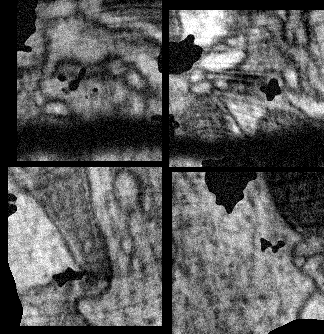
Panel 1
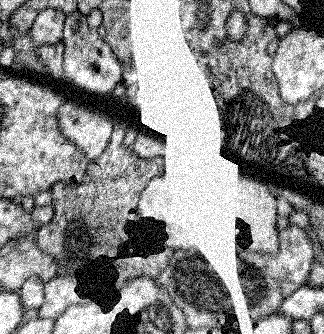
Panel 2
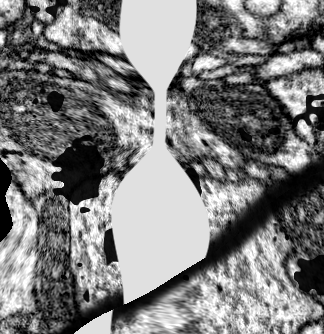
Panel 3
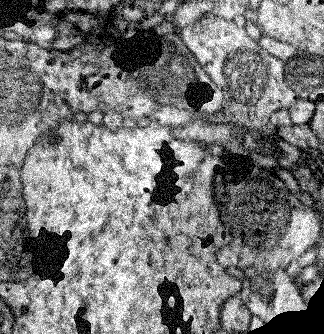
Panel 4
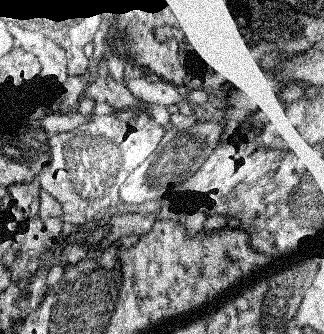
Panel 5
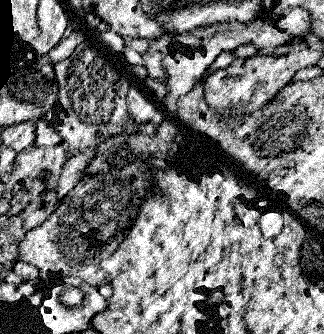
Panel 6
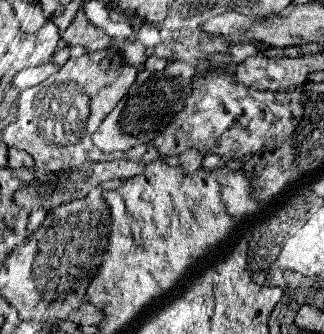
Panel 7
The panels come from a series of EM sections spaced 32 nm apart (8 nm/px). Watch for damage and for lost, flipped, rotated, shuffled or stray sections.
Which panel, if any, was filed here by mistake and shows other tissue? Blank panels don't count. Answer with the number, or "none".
2

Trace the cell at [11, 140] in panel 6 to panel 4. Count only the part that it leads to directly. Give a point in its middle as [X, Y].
[302, 111]

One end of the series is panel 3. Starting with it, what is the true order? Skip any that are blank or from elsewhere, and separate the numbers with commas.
3, 4, 7, 5, 1, 6

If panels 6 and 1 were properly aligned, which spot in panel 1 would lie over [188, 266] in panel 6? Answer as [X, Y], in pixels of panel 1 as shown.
[220, 234]

